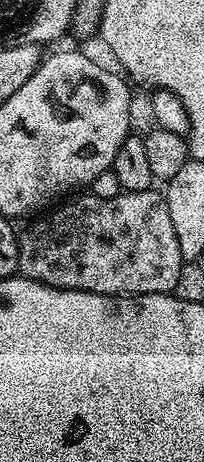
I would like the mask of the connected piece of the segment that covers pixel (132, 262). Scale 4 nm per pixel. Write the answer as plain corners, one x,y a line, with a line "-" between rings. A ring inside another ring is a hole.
158,190
122,191
116,198
82,195
86,196
79,200
67,199
53,210
31,219
27,223
31,224
18,232
18,272
27,280
35,280
53,288
67,288
105,296
173,293
176,278
180,278
183,261
165,195

